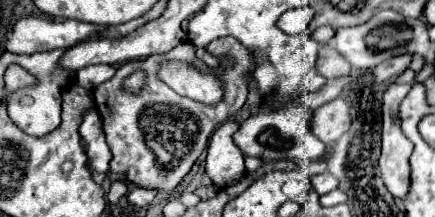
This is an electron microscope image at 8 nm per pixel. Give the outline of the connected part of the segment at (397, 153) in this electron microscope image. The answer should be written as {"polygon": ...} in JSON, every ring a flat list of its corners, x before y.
{"polygon":[[390,85,384,93,382,105,382,155,380,173,384,173,384,185,394,197,404,199,410,191,410,155,412,143,400,129,398,105,410,91,410,85]]}

